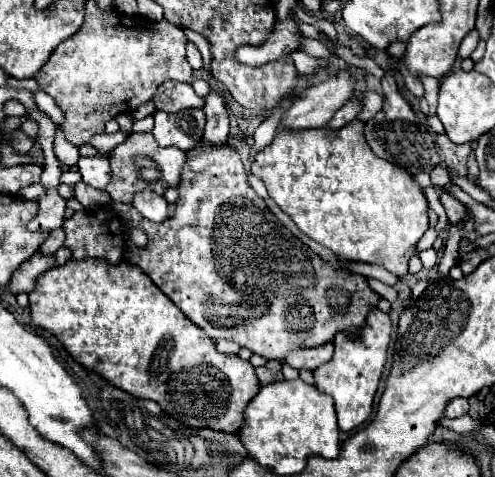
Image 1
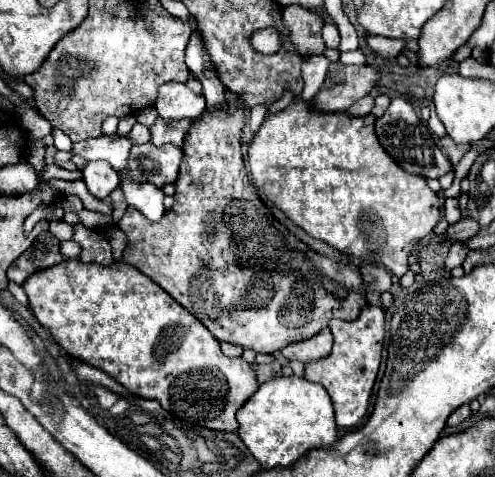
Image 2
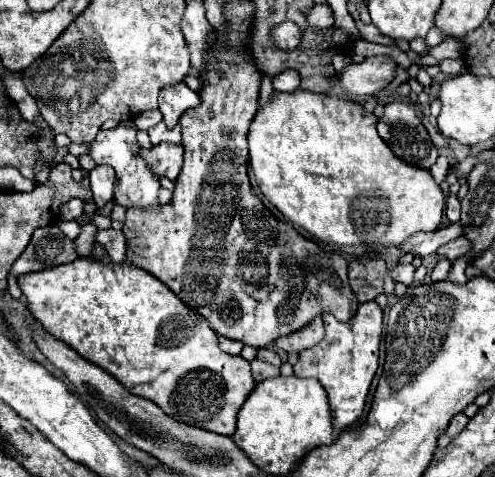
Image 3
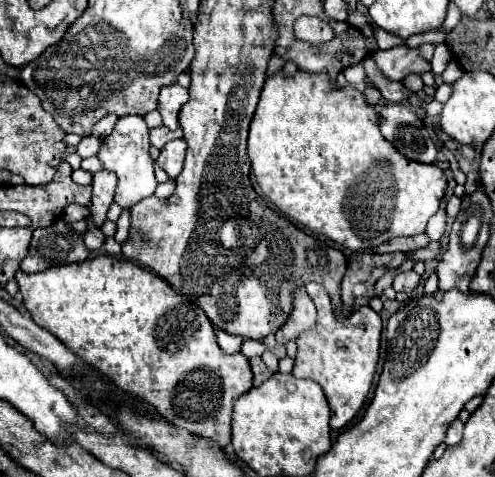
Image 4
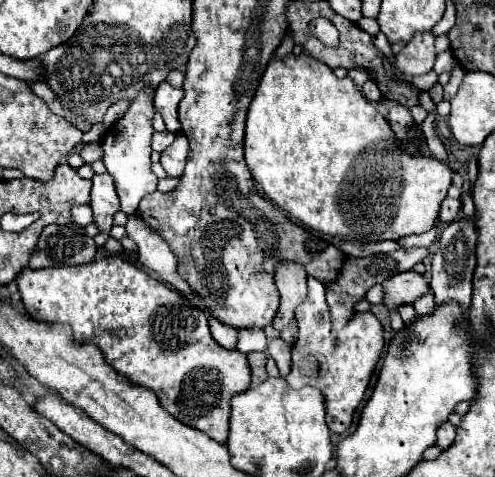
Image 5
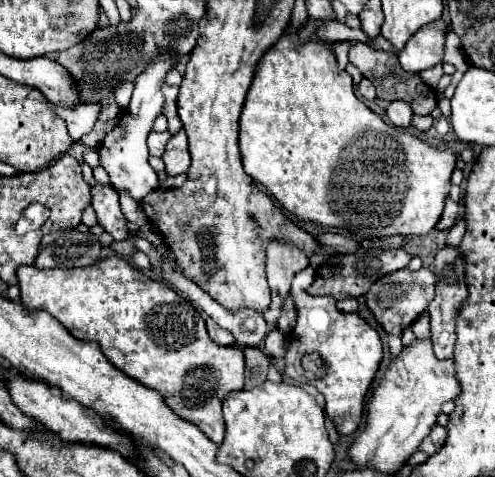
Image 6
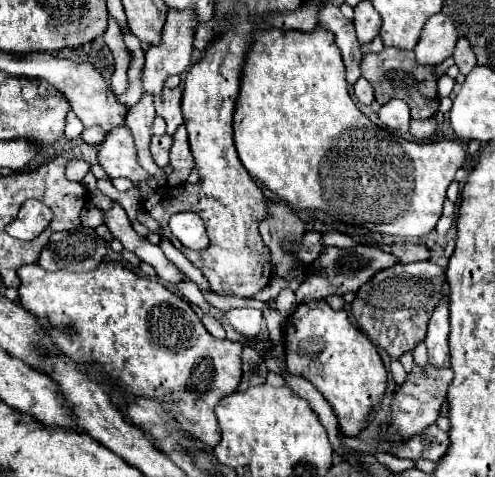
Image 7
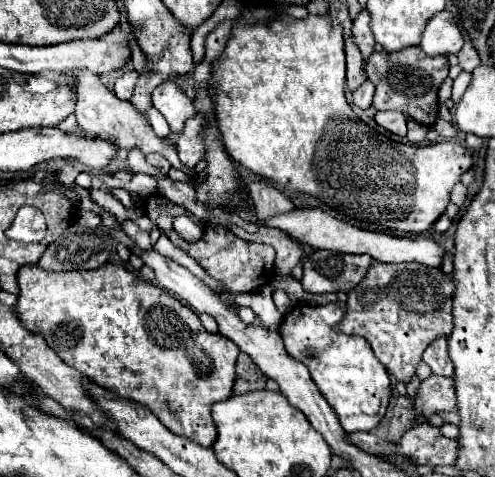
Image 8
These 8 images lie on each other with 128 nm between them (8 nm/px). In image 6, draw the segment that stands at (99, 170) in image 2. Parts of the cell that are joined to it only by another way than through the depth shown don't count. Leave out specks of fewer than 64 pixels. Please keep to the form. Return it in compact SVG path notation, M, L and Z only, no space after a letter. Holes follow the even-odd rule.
M96 184L92 188L92 206L98 216L98 224L114 236L114 240L128 240L128 220L124 218L118 202L118 192L112 186Z

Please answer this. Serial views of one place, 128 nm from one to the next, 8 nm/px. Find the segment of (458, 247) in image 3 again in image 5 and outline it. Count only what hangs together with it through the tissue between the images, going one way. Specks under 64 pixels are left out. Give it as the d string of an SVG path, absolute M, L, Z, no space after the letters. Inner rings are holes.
M398 248L394 252L388 252L388 254L372 254L372 256L366 256L366 258L354 258L354 256L348 256L346 262L342 264L340 272L338 272L338 278L326 286L326 300L328 300L328 306L330 306L330 314L332 314L332 324L336 330L342 328L342 324L346 320L350 320L350 316L354 314L354 304L364 300L366 292L378 282L382 284L386 278L390 278L392 274L400 274L400 272L406 272L410 270L414 264L422 262L424 258L428 256L428 248Z

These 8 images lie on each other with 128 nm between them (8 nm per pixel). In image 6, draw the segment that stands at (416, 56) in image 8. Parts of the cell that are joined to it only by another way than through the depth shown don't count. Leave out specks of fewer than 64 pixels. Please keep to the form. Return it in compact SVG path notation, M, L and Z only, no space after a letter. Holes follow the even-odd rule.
M356 42L356 44L352 46L352 50L350 50L350 62L362 72L364 78L368 78L368 80L376 86L376 92L378 92L378 98L380 98L380 100L386 100L386 102L406 100L406 102L410 102L414 114L418 114L418 116L428 116L428 114L432 114L432 110L438 106L434 88L430 88L430 86L420 78L420 74L402 70L396 52L376 52L376 50L370 48L368 44Z

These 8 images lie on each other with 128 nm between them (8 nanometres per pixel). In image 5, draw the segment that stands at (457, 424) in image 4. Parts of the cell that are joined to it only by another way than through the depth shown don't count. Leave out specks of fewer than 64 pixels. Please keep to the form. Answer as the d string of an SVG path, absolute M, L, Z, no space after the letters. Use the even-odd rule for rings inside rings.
M450 422L440 424L440 428L438 428L438 438L436 438L436 446L438 446L440 450L446 450L446 448L454 442L454 438L456 438L456 428L454 428Z

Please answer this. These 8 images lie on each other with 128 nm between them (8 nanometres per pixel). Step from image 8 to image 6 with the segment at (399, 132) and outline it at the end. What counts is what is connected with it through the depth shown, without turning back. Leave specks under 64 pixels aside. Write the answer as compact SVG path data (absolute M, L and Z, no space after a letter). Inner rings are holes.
M396 100L392 102L388 108L386 108L386 116L390 120L392 126L398 126L398 128L406 128L410 126L412 122L412 108L408 102L404 100Z

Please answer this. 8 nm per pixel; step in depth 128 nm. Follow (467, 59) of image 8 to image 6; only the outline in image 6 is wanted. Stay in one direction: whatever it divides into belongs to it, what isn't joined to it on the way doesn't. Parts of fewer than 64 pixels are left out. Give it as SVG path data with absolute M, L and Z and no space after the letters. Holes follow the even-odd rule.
M450 30L448 36L446 36L446 52L444 52L444 62L450 62L456 70L460 72L466 72L470 68L470 62L468 62L464 52L462 52L462 46L460 46L460 38Z

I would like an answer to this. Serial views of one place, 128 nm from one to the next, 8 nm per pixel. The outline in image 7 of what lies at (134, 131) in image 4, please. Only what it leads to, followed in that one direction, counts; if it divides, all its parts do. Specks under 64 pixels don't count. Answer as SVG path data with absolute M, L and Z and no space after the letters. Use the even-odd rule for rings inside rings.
M168 8L168 18L164 24L164 34L162 34L162 44L160 46L152 46L146 50L146 66L144 66L144 74L142 74L142 84L144 84L144 92L150 94L160 94L164 80L172 74L182 74L188 64L190 64L190 54L192 54L192 42L194 42L194 34L196 34L196 8L184 8L184 10L174 10ZM116 128L106 136L98 152L98 164L110 178L126 176L136 184L148 180L148 174L136 160L136 148L132 144L132 134L128 128Z

